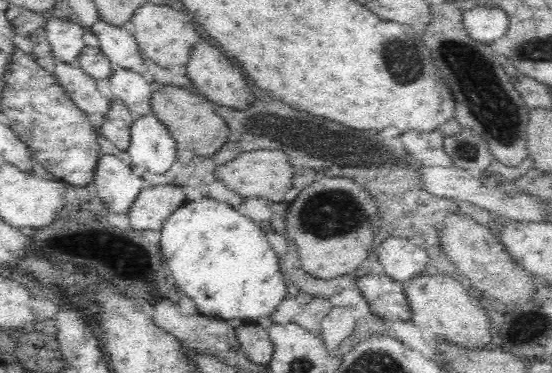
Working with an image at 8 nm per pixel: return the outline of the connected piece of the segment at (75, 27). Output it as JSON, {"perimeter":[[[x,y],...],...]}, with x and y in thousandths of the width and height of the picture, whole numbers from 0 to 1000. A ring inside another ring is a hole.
{"perimeter":[[[89,48],[78,75],[83,83],[92,145],[100,158],[123,172],[136,172],[152,123],[149,94],[156,75],[138,48]]]}

